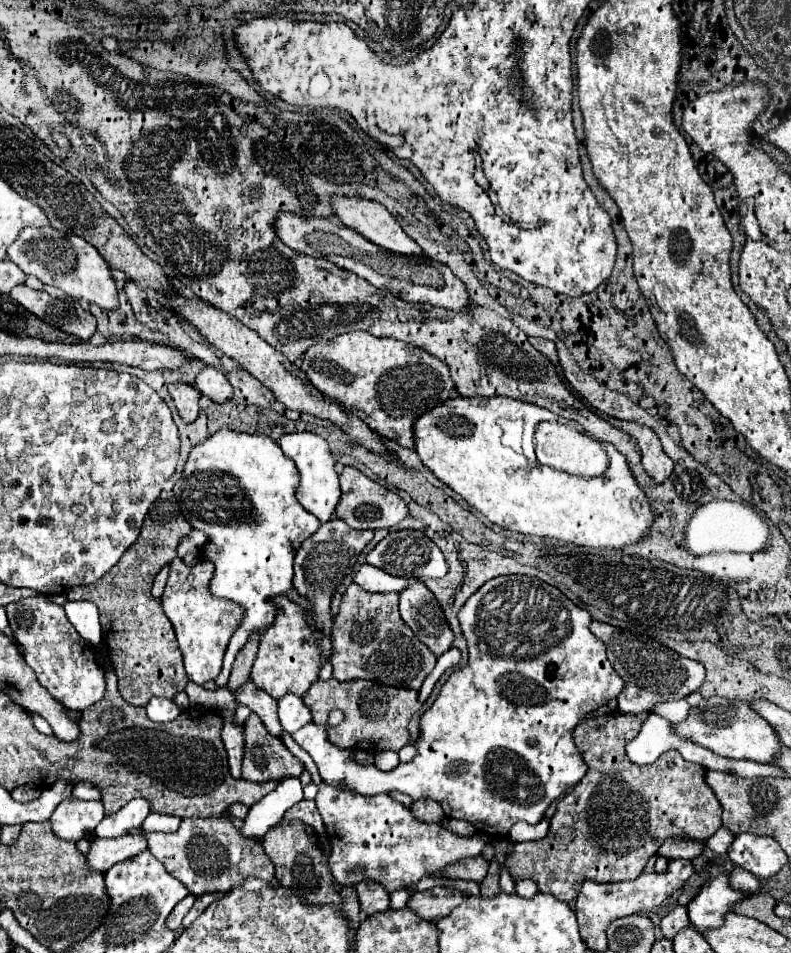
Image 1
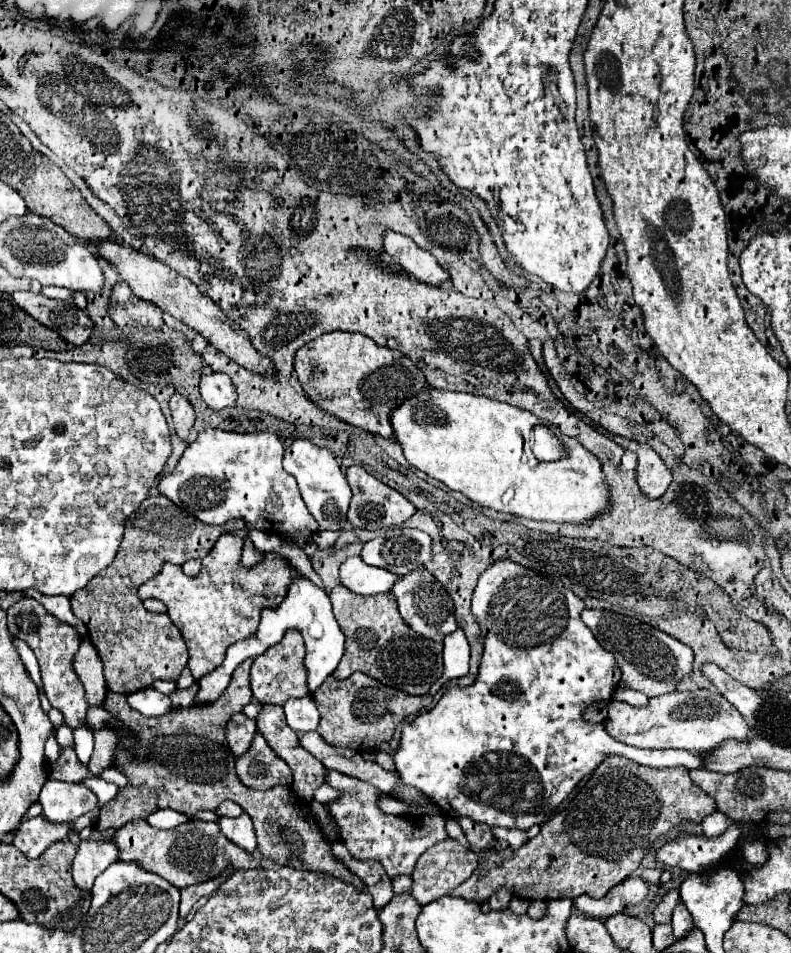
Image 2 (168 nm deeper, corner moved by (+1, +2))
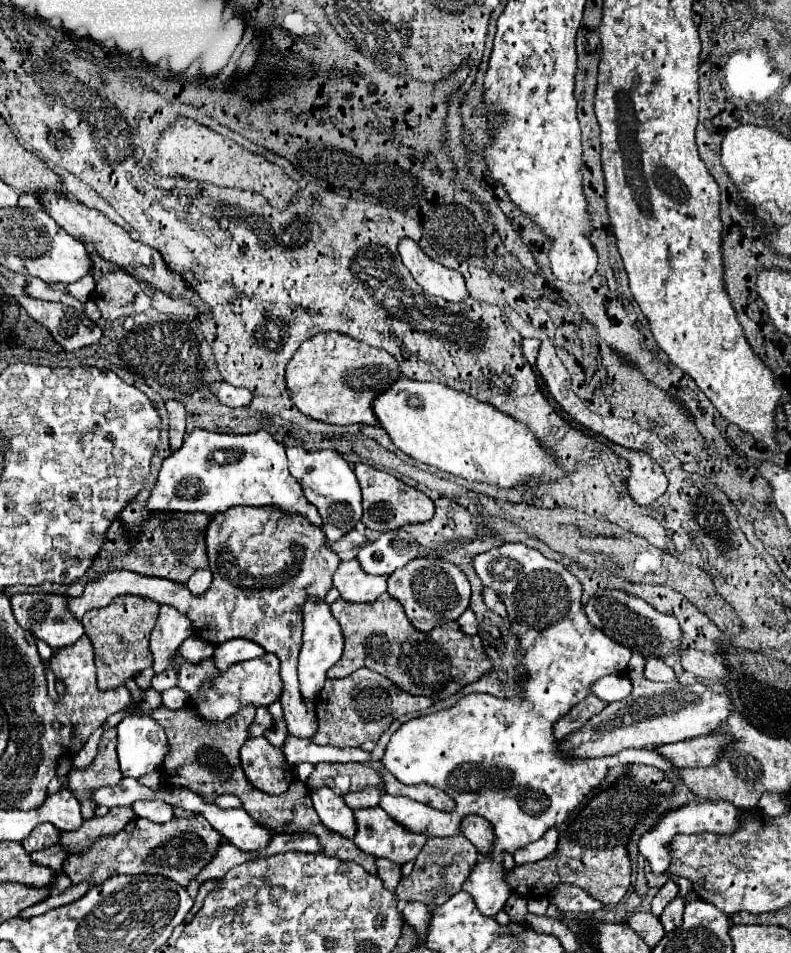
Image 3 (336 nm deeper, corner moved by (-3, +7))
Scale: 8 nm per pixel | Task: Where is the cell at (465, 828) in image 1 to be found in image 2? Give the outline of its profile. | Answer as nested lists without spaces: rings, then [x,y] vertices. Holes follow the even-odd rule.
[[[610,756],[592,772],[574,800],[542,824],[548,832],[542,830],[518,852],[512,852],[512,848],[496,852],[490,826],[472,822],[470,818],[458,818],[470,848],[480,856],[480,864],[450,896],[484,902],[496,890],[506,888],[522,900],[550,902],[580,894],[604,898],[608,888],[626,880],[640,866],[654,840],[668,834],[674,824],[684,820],[702,822],[712,812],[716,812],[714,800],[702,790],[696,790],[686,768],[658,770],[622,756]]]

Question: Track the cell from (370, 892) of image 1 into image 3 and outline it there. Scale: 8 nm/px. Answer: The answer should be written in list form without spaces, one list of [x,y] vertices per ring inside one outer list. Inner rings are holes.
[[[376,859],[376,867],[378,867],[378,877],[382,879],[384,887],[394,893],[396,885],[398,885],[398,881],[402,877],[400,865],[396,865],[396,863],[388,861],[388,859]]]

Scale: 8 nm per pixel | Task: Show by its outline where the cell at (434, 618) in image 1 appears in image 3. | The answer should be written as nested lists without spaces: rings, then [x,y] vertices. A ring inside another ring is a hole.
[[[416,557],[404,569],[398,569],[388,577],[388,593],[404,605],[410,623],[418,631],[432,631],[438,625],[456,621],[470,605],[470,583],[464,573],[436,557]]]

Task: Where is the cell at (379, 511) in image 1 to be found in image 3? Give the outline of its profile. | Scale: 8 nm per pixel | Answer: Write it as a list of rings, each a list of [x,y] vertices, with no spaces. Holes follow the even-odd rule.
[[[356,463],[354,473],[356,473],[360,489],[362,489],[362,505],[364,505],[362,523],[368,529],[382,533],[382,531],[390,531],[390,529],[400,529],[406,523],[420,523],[420,521],[432,519],[434,503],[422,491],[408,487],[400,479],[388,475],[386,471],[378,471],[368,463]]]

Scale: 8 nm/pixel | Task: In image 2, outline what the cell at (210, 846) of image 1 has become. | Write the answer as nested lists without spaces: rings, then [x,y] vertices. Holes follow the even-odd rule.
[[[132,820],[114,832],[112,842],[118,848],[120,862],[136,862],[140,868],[162,876],[176,888],[186,888],[186,886],[216,878],[230,864],[236,870],[262,866],[254,856],[246,854],[236,844],[228,842],[228,838],[220,832],[216,822],[188,820],[186,824],[174,830],[158,830],[158,828],[152,828],[146,820]]]

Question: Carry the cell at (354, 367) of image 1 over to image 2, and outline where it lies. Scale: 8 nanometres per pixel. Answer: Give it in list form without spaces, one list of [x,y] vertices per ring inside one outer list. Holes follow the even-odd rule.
[[[328,332],[324,336],[318,336],[316,340],[304,344],[294,358],[294,372],[298,376],[300,386],[304,388],[310,402],[314,402],[320,410],[332,414],[334,418],[352,424],[356,428],[362,428],[366,432],[378,434],[382,438],[392,438],[394,430],[390,426],[390,412],[400,406],[406,398],[418,394],[428,384],[424,382],[424,374],[400,352],[384,348],[368,340],[364,334],[356,332]]]

